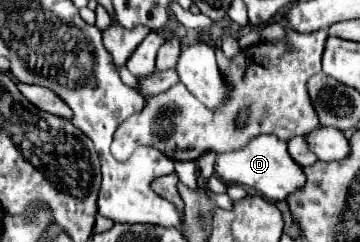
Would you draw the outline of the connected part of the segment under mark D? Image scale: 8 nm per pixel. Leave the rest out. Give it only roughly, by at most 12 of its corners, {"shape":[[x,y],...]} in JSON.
{"shape":[[259,135],[217,153],[215,173],[283,201],[305,183],[287,143]]}

